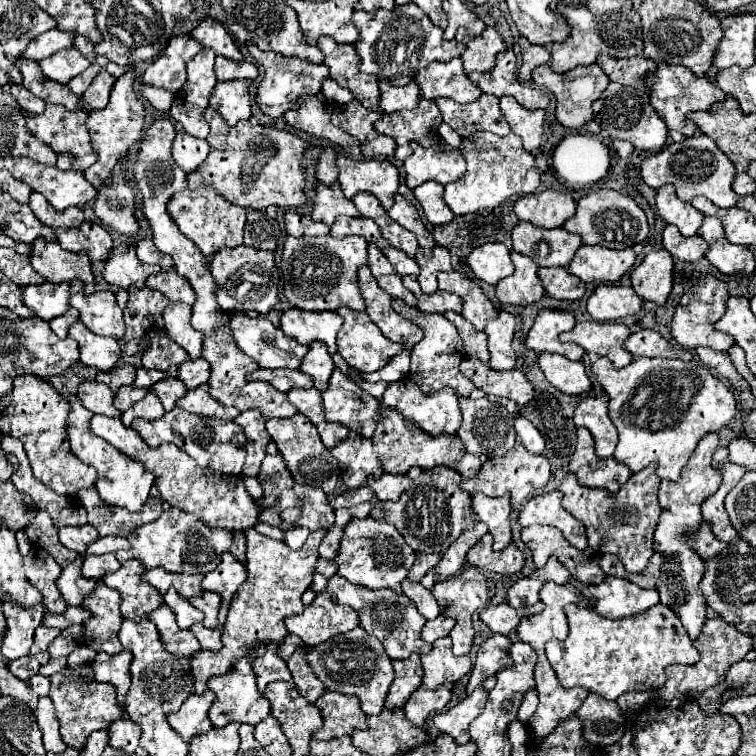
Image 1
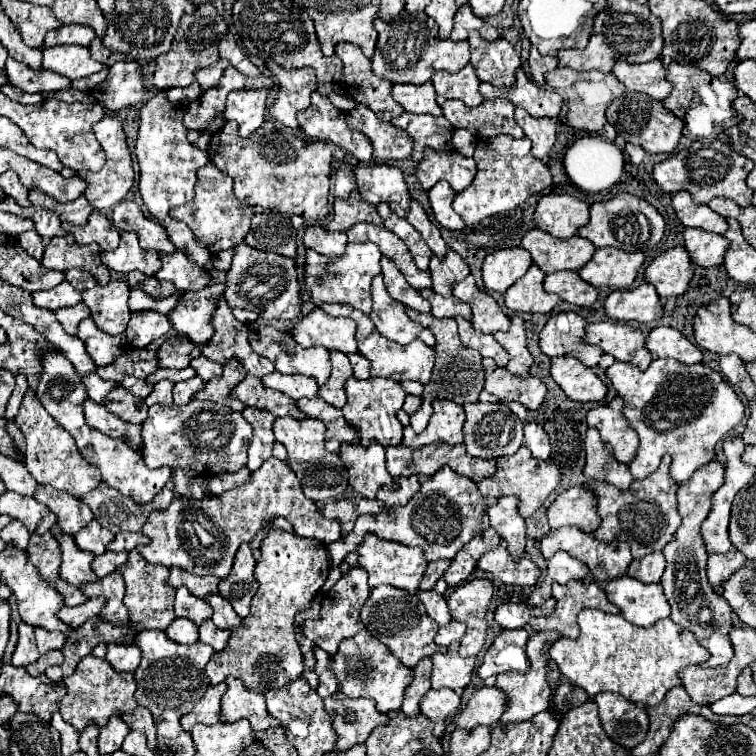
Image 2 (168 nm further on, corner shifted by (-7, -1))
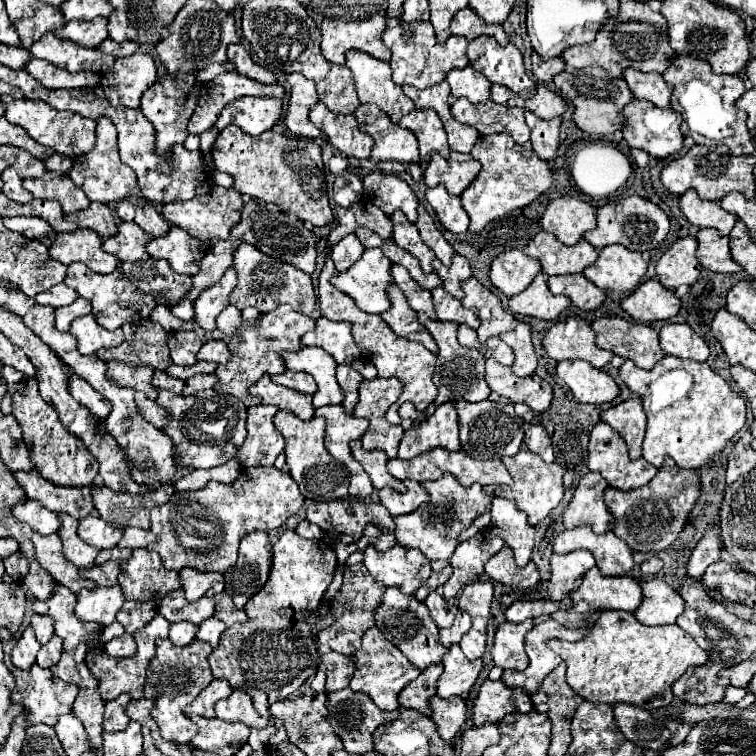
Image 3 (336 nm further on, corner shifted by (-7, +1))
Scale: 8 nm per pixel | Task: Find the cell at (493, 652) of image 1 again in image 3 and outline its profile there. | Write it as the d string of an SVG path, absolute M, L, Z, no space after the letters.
M525 620L521 624L503 622L495 632L495 644L493 644L493 662L501 668L511 670L525 670L529 664L529 658L523 648L525 634L533 628L533 620Z

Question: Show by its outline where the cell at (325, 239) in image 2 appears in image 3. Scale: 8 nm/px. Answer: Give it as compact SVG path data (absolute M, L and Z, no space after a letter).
M355 234L345 236L339 244L335 244L331 248L331 258L335 262L335 268L339 272L347 272L359 260L359 256L363 254L363 250L365 248L363 248L363 244L359 242L359 238Z

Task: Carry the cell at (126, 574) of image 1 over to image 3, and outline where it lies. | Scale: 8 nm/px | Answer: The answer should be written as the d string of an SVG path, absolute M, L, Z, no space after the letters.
M133 550L133 556L121 568L123 576L119 574L119 586L127 600L147 600L149 596L157 596L159 602L169 590L181 588L179 574L175 570L165 570L159 554L153 550Z

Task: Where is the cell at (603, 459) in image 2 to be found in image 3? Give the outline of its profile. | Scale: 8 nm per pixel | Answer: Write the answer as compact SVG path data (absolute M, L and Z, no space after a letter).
M599 422L591 430L591 436L589 436L589 470L599 472L607 480L609 486L615 486L619 490L639 488L657 474L657 468L653 464L647 464L647 460L643 460L643 458L631 460L627 454L625 440L619 436L619 432L611 430L611 426L603 424L603 422Z

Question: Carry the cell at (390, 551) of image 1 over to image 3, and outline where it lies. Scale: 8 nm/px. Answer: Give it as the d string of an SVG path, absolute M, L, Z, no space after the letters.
M369 546L365 550L365 566L377 582L397 586L405 594L415 594L415 590L431 576L431 566L423 552L407 546L395 546L389 552L377 552Z

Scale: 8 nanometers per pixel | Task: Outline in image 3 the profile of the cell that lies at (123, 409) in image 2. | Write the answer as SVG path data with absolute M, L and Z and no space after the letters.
M137 392L135 394L135 402L139 406L139 412L141 416L151 422L155 428L165 428L167 422L169 422L169 416L167 416L167 410L165 408L159 408L159 404L155 404L155 400L149 400L145 392Z

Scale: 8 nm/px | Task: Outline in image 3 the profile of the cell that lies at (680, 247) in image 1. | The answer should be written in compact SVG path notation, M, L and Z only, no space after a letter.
M705 228L697 232L697 260L713 270L713 272L721 272L721 274L741 274L743 268L731 260L731 252L729 252L729 236L719 236L719 232L715 228Z

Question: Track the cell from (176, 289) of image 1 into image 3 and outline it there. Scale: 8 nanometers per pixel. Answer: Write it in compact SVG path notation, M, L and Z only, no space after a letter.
M175 226L169 228L167 236L153 238L147 244L147 252L149 252L149 256L153 256L157 260L159 258L169 260L171 268L175 268L175 272L189 274L189 276L199 272L199 262L205 256L203 244L199 244L199 240L195 240L193 236L183 232L183 228L175 228Z

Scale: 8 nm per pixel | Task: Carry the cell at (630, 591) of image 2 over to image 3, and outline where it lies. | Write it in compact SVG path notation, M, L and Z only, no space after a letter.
M661 578L639 580L643 588L643 602L635 610L635 618L645 626L675 624L677 616L683 612L685 604L679 592Z

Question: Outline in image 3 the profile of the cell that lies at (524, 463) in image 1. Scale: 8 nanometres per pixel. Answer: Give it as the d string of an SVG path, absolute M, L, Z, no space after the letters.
M521 450L513 458L503 458L503 464L507 466L509 474L513 476L513 484L511 486L485 486L483 490L487 494L497 494L497 496L515 500L517 508L527 512L529 524L537 526L563 500L563 468L555 462L545 464L537 454L533 454L529 450Z

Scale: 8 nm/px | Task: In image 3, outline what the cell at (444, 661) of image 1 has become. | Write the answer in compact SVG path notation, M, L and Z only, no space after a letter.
M453 644L447 654L443 656L445 672L441 674L437 682L437 696L451 698L461 696L467 698L479 672L481 672L481 660L467 660L459 648L459 644Z

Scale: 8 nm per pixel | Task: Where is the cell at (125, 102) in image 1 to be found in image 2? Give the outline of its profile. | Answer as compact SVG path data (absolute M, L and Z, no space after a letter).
M103 116L103 120L99 120L93 126L93 132L99 140L99 144L103 146L105 154L107 154L107 162L99 172L89 172L89 170L81 170L79 176L85 178L89 182L87 190L85 190L85 198L89 200L89 204L95 210L107 212L111 210L119 200L125 198L125 194L129 192L129 188L133 186L133 160L131 160L131 152L129 152L129 144L127 144L127 134L125 134L125 118L123 116Z

